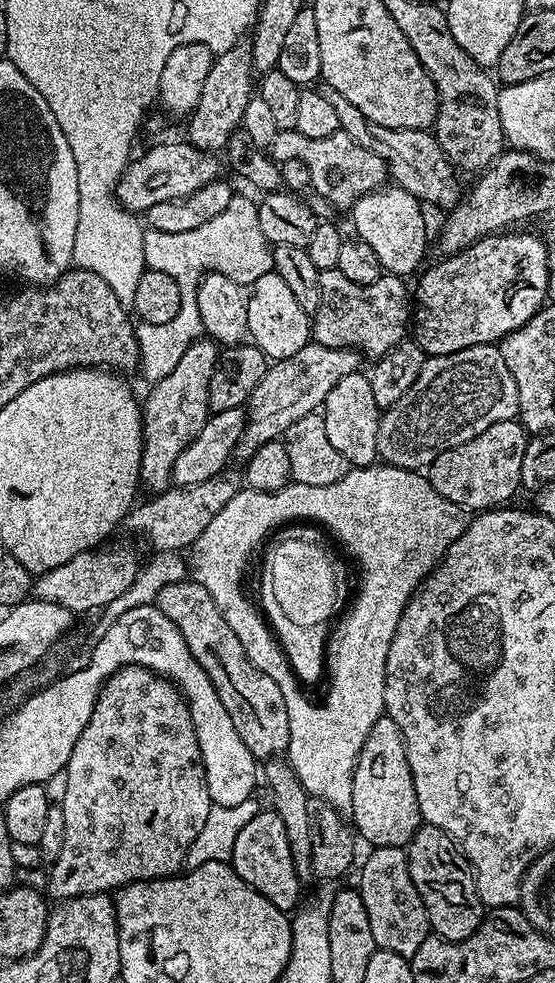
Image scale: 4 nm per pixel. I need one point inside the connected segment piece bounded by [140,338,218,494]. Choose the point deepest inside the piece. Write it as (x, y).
(176, 408)

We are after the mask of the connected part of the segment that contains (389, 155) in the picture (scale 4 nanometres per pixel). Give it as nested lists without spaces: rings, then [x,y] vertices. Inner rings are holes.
[[[325,87],[324,97],[334,106],[334,111],[338,113],[340,131],[345,132],[358,146],[366,146],[378,158],[384,160],[388,168],[389,177],[394,181],[395,187],[405,188],[418,201],[434,202],[438,207],[451,210],[462,199],[462,188],[456,181],[458,177],[457,169],[448,160],[448,155],[440,149],[435,135],[431,131],[415,128],[406,130],[405,128],[391,128],[390,126],[378,126],[378,122],[370,122],[358,106],[354,106],[338,94],[338,90]]]

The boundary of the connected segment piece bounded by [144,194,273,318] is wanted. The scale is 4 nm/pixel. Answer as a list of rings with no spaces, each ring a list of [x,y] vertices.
[[[233,195],[230,206],[210,218],[210,222],[198,226],[195,230],[186,230],[183,234],[166,234],[163,230],[148,228],[144,233],[144,263],[148,268],[162,270],[162,274],[170,274],[174,282],[178,282],[178,290],[182,290],[182,306],[186,306],[186,318],[199,318],[196,305],[196,288],[205,273],[217,272],[228,275],[236,284],[251,286],[262,274],[273,271],[272,248],[258,226],[258,204],[248,196]]]

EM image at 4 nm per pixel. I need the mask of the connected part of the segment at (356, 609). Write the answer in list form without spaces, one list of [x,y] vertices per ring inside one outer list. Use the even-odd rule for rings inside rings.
[[[377,462],[365,468],[349,467],[348,473],[346,473],[341,480],[334,482],[330,486],[306,486],[305,484],[290,482],[285,488],[279,488],[277,492],[238,491],[234,494],[234,498],[230,498],[230,502],[226,502],[226,506],[222,506],[222,510],[218,510],[218,514],[214,514],[214,518],[210,518],[210,526],[206,526],[206,530],[202,530],[200,537],[193,542],[190,549],[190,555],[192,555],[191,579],[195,580],[197,584],[201,584],[206,590],[206,594],[210,594],[210,598],[214,600],[214,606],[218,606],[222,618],[226,618],[226,623],[230,626],[230,630],[234,630],[234,634],[238,634],[238,642],[242,642],[242,650],[246,650],[250,662],[254,666],[258,666],[258,670],[262,670],[262,674],[274,678],[274,682],[278,682],[278,690],[282,690],[282,698],[286,698],[286,714],[290,722],[290,742],[288,743],[286,759],[288,763],[292,765],[294,774],[298,774],[298,782],[302,782],[302,786],[308,791],[309,797],[311,797],[313,801],[321,800],[321,805],[333,808],[335,812],[341,814],[351,813],[352,783],[354,782],[356,759],[362,750],[362,746],[366,742],[366,738],[370,734],[370,730],[374,726],[374,722],[378,722],[378,718],[385,715],[386,654],[390,654],[390,642],[394,642],[394,634],[398,630],[398,622],[402,618],[405,606],[408,605],[408,600],[416,593],[417,588],[424,583],[424,579],[428,577],[428,573],[440,563],[440,560],[446,554],[446,550],[453,542],[468,529],[469,519],[469,509],[458,506],[446,498],[442,498],[442,494],[438,494],[438,490],[434,490],[434,486],[429,482],[427,475],[421,474],[416,470],[399,468],[393,464]],[[293,522],[315,522],[321,529],[329,528],[329,530],[344,543],[345,550],[360,563],[360,589],[357,590],[356,597],[353,598],[352,605],[348,608],[348,613],[346,613],[345,616],[343,613],[343,615],[333,623],[328,634],[328,647],[326,649],[326,684],[328,680],[328,693],[325,694],[324,701],[322,701],[321,704],[315,704],[314,701],[307,700],[307,698],[300,693],[300,691],[302,691],[302,685],[300,681],[293,676],[291,668],[288,667],[280,639],[277,638],[276,633],[271,629],[273,619],[267,617],[259,602],[253,599],[253,597],[251,600],[251,598],[244,593],[244,571],[248,568],[248,559],[251,558],[252,551],[254,551],[256,547],[259,549],[277,530],[283,529]]]

